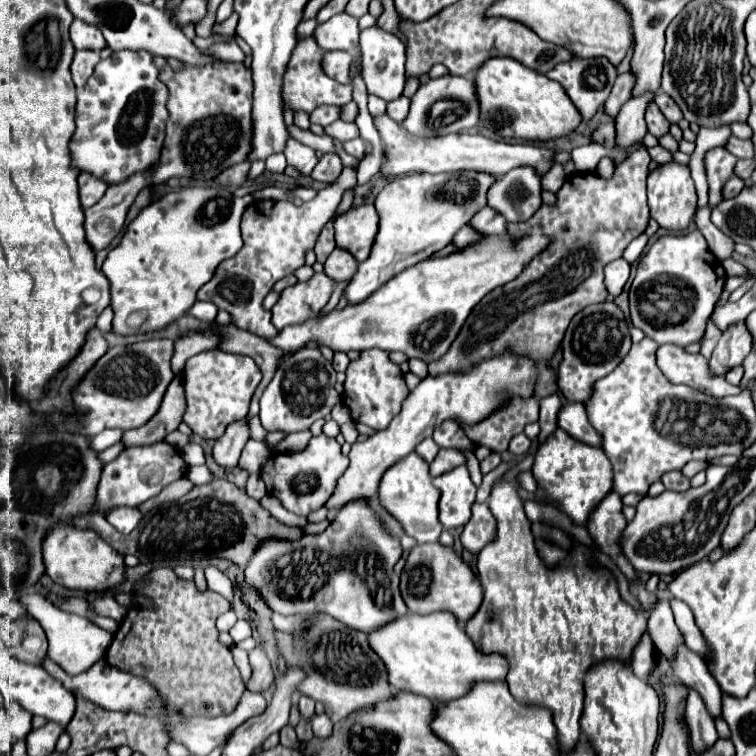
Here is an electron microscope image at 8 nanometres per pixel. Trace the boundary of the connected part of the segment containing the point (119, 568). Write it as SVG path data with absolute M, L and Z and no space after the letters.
M59 524L53 528L43 542L43 560L47 574L67 588L85 590L85 592L107 592L123 584L125 580L125 562L123 554L113 550L103 538L99 538L93 530L79 530L69 524Z

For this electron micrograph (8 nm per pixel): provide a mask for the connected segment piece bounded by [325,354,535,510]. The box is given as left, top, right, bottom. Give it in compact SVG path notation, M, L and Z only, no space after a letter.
M511 354L497 356L493 360L483 360L469 372L459 374L441 374L441 376L427 376L423 382L409 394L409 398L403 402L403 410L395 416L395 420L385 428L375 432L363 442L355 442L349 452L349 468L345 474L337 480L337 488L333 496L327 500L327 510L339 510L345 504L353 500L367 500L377 494L379 480L385 474L389 466L393 466L397 460L407 456L415 450L415 446L433 434L435 426L445 420L461 420L465 424L477 424L485 416L489 416L495 408L505 404L511 396L529 396L533 392L533 378L535 368L531 360L523 360Z

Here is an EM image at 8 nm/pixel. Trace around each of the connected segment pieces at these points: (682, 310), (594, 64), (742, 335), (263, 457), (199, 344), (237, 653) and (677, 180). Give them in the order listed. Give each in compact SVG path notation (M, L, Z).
M699 228L689 234L659 236L647 254L639 260L635 280L629 292L631 322L657 344L687 346L701 340L707 320L723 292L727 274L719 260L709 252Z
M573 58L557 64L547 74L547 78L553 78L563 86L563 90L583 116L583 122L587 122L595 116L599 106L609 96L617 74L615 66L607 58Z
M745 322L729 326L723 336L719 338L713 356L709 360L709 368L715 376L725 376L725 372L729 372L729 368L741 366L745 356L751 352L753 348L753 338L745 326Z
M249 440L243 448L239 468L249 470L249 474L257 474L263 468L263 464L267 462L267 456L269 456L269 448L263 442Z
M207 332L207 334L189 334L181 340L175 342L175 354L173 354L173 360L171 360L171 366L173 366L173 372L179 374L185 366L185 362L203 352L203 350L209 350L209 348L217 348L217 336L213 332Z
M233 648L233 656L235 656L235 664L237 664L237 668L239 668L243 680L247 682L249 676L251 676L251 668L249 668L249 660L247 660L247 652Z
M677 162L657 166L647 178L647 196L649 196L651 216L657 220L661 228L669 232L683 232L689 228L693 214L697 210L697 192L695 192L689 166L683 166Z

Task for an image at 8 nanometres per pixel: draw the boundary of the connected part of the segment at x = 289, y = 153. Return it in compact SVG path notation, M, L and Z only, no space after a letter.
M289 138L287 140L287 146L285 146L285 156L287 156L287 164L295 166L301 174L309 176L311 170L317 166L319 158L317 158L317 152L313 152L313 148Z

